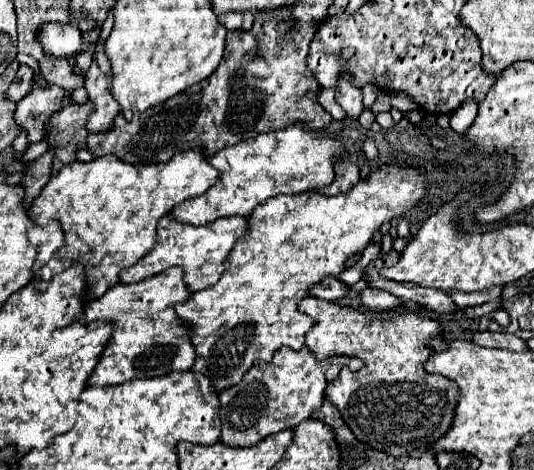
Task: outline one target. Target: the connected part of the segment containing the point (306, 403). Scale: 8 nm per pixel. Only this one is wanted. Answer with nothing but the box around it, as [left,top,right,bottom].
[218,347,364,447]

